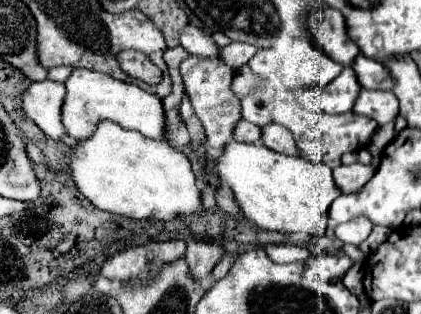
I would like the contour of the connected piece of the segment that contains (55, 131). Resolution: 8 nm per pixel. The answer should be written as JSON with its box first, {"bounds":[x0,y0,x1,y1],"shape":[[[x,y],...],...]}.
{"bounds":[24,80,66,140],"shape":[[[42,80],[32,82],[30,88],[24,92],[24,112],[32,118],[40,130],[50,136],[52,140],[60,140],[66,136],[66,128],[62,124],[62,104],[64,104],[66,88],[60,82]]]}

